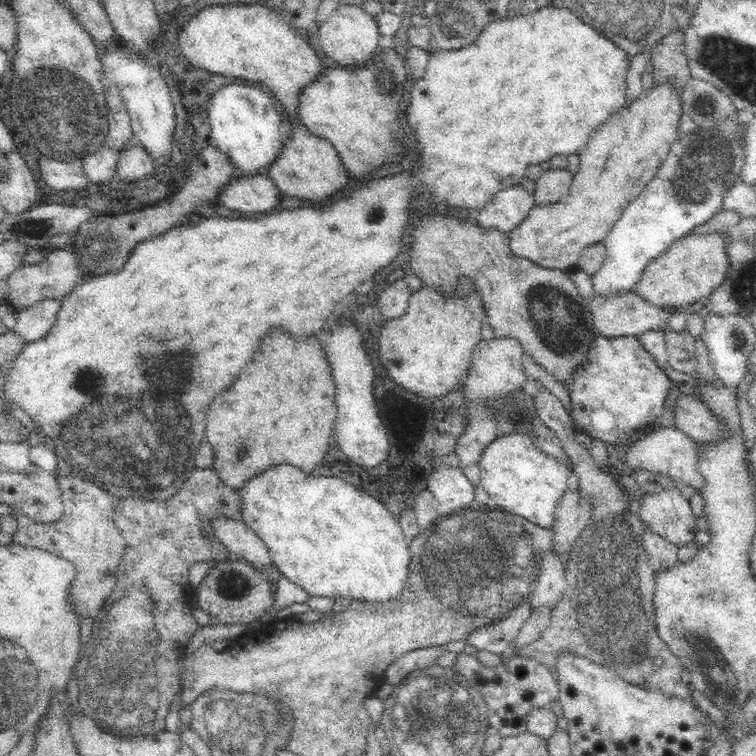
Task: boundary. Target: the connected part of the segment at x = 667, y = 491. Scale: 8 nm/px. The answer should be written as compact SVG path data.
M673 481L660 491L649 490L639 499L639 516L650 525L652 531L678 547L692 541L696 532L694 515L689 499L682 495L680 483Z

